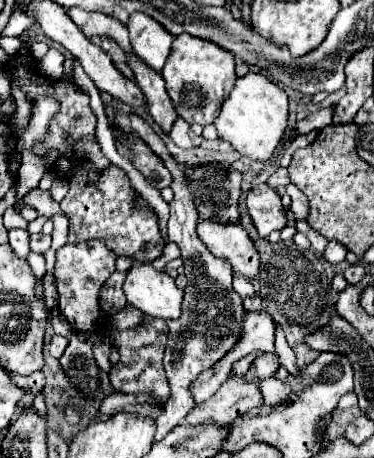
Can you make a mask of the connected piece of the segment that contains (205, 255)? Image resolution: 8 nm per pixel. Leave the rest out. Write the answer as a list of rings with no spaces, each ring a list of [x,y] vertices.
[[[130,114],[130,126],[132,132],[136,132],[138,138],[142,138],[156,156],[162,158],[164,166],[170,170],[174,182],[174,200],[170,202],[170,220],[168,220],[168,240],[176,242],[182,256],[186,258],[186,278],[188,284],[184,289],[182,303],[182,316],[180,320],[168,322],[168,344],[166,344],[166,356],[164,356],[164,370],[170,382],[172,398],[166,402],[162,414],[156,418],[156,440],[162,440],[174,426],[182,424],[184,416],[194,408],[194,404],[188,404],[188,386],[190,382],[204,370],[212,368],[220,358],[224,358],[238,342],[242,334],[242,318],[246,314],[242,306],[242,298],[232,288],[232,266],[224,258],[212,256],[208,248],[198,240],[196,234],[196,220],[198,210],[194,206],[194,196],[186,186],[184,172],[178,166],[178,162],[170,156],[160,136],[138,116]]]

